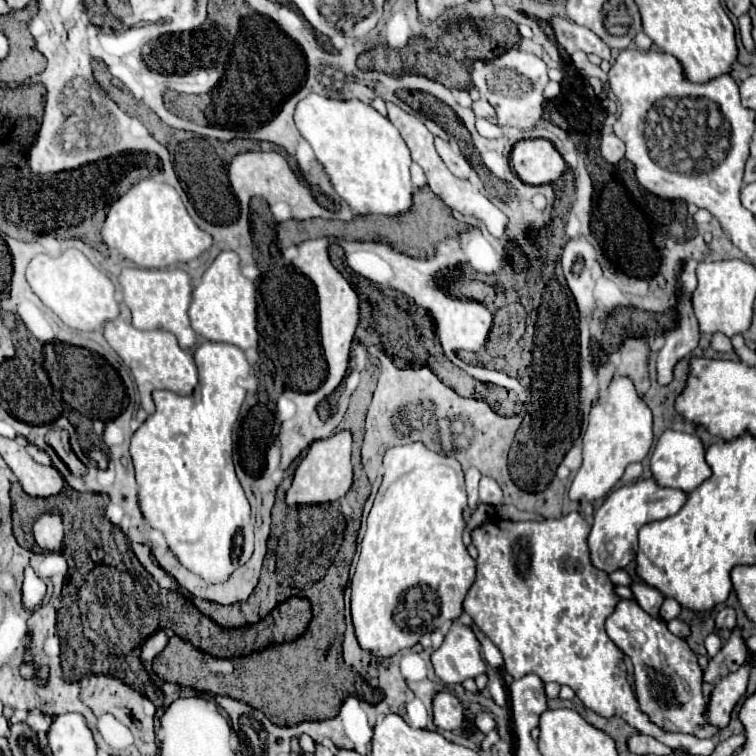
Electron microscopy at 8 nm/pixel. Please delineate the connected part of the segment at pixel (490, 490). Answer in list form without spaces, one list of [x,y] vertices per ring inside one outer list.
[[[483,475],[481,483],[479,483],[479,499],[481,499],[481,503],[491,503],[491,505],[501,503],[503,495],[501,495],[499,483],[495,479]]]

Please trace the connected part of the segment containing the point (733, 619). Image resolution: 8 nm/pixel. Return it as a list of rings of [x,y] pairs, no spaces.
[[[725,607],[717,613],[717,619],[715,619],[717,627],[721,629],[735,629],[737,627],[737,615],[735,615],[735,609],[733,607]]]

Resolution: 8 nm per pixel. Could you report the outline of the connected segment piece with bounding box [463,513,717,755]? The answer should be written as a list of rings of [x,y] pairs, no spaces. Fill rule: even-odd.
[[[569,513],[561,519],[547,521],[509,521],[491,517],[471,531],[473,545],[479,551],[477,579],[463,601],[463,611],[469,613],[473,623],[499,647],[505,659],[505,671],[511,673],[513,679],[535,673],[545,683],[557,681],[559,685],[569,685],[587,709],[603,717],[619,715],[631,727],[655,737],[673,749],[683,749],[693,755],[711,755],[717,741],[663,731],[651,723],[647,713],[639,709],[631,691],[631,681],[623,669],[625,655],[605,633],[605,619],[613,613],[619,597],[613,593],[613,583],[609,581],[607,573],[595,569],[591,563],[587,549],[589,529],[591,525],[579,513]]]

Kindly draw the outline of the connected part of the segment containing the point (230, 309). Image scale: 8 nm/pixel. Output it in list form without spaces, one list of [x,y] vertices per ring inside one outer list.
[[[221,251],[203,273],[201,283],[193,287],[193,299],[189,305],[191,327],[207,341],[223,341],[241,349],[255,347],[259,339],[255,307],[255,285],[241,275],[237,253]]]

